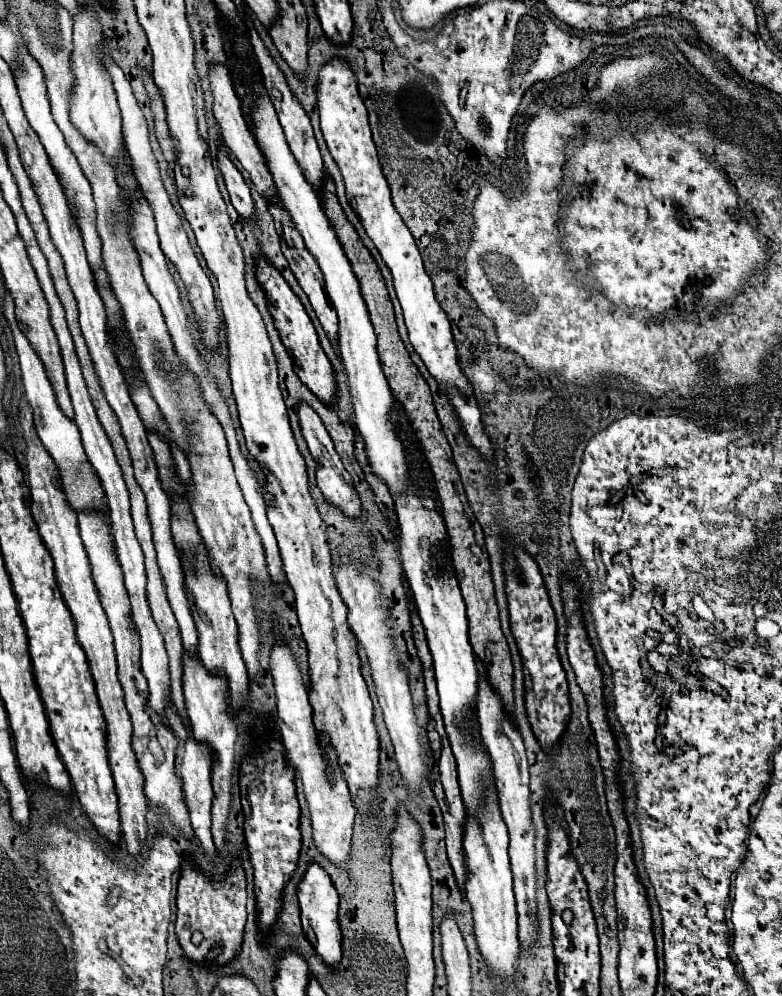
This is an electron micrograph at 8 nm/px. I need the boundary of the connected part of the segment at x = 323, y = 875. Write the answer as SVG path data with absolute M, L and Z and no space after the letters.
M310 865L306 869L306 875L302 883L298 885L298 899L300 899L300 909L302 909L302 927L308 941L312 943L312 947L316 949L316 953L322 957L322 961L328 967L336 965L342 957L342 933L338 925L338 893L328 873L322 867Z

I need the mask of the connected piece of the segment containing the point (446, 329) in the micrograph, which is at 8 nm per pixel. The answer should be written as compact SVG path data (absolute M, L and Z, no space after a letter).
M330 61L320 71L318 79L318 109L320 109L320 127L326 139L326 145L344 177L346 183L346 197L354 213L360 217L362 227L366 229L368 237L374 241L376 249L380 251L386 267L390 269L394 277L394 287L398 301L404 311L404 321L408 327L410 343L414 345L414 351L424 361L430 375L438 381L440 389L448 395L450 405L462 425L462 433L470 441L470 445L480 453L482 459L494 461L494 449L492 441L482 425L482 413L478 407L478 401L472 393L472 385L468 377L464 377L460 365L458 365L458 351L456 341L452 337L450 321L446 313L442 311L440 303L436 301L434 283L424 271L420 251L414 243L412 233L404 225L402 217L392 205L390 199L390 187L382 175L376 145L372 141L372 131L368 125L368 113L366 107L358 95L356 77L350 71L350 67L344 61Z

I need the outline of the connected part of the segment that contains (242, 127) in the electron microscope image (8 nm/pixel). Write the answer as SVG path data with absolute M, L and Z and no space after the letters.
M212 65L210 67L210 83L212 83L212 95L214 95L214 103L212 103L212 111L216 121L222 127L222 139L228 145L228 149L232 149L234 157L242 163L242 167L252 175L254 185L258 187L258 191L262 193L262 197L276 197L276 187L272 181L272 175L268 171L268 167L264 165L264 157L260 153L260 147L256 143L256 139L252 137L252 133L248 131L248 125L242 117L242 109L240 109L240 99L234 93L234 85L232 85L232 77L228 73L226 65Z

